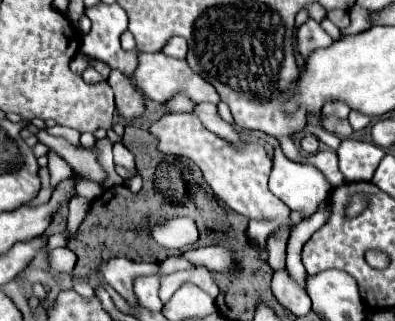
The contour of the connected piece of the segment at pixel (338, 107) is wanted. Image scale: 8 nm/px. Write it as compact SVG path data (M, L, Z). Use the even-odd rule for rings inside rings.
M324 103L322 115L336 115L336 117L348 117L350 107L346 103Z

